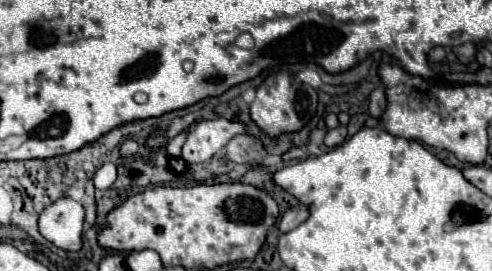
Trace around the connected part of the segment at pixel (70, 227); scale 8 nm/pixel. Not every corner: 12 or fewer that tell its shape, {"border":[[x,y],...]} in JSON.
{"border":[[58,198],[38,218],[40,234],[66,252],[82,248],[84,208]]}

